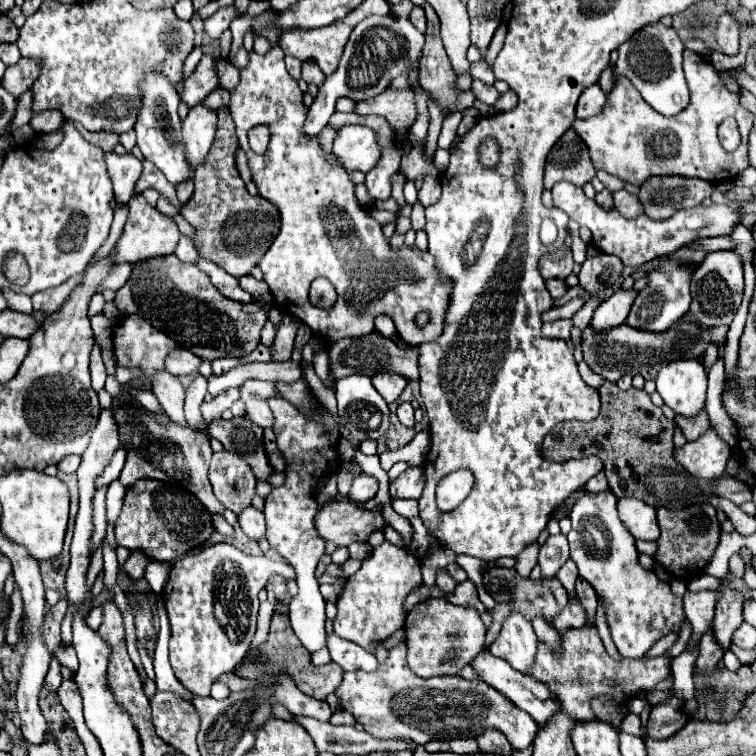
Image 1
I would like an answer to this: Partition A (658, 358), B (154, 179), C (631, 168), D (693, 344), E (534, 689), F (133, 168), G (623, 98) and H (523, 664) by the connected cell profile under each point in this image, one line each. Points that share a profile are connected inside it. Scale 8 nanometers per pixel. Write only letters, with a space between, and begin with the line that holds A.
A D
B
C G
E
F
H

